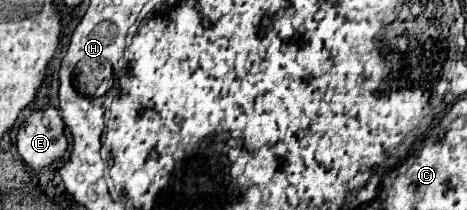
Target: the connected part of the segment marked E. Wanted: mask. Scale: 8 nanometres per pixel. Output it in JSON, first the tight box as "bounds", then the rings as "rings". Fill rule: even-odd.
{"bounds":[18,107,68,173],"rings":[[[54,107],[30,115],[18,133],[18,153],[34,173],[42,173],[58,163],[68,149],[64,123]]]}

